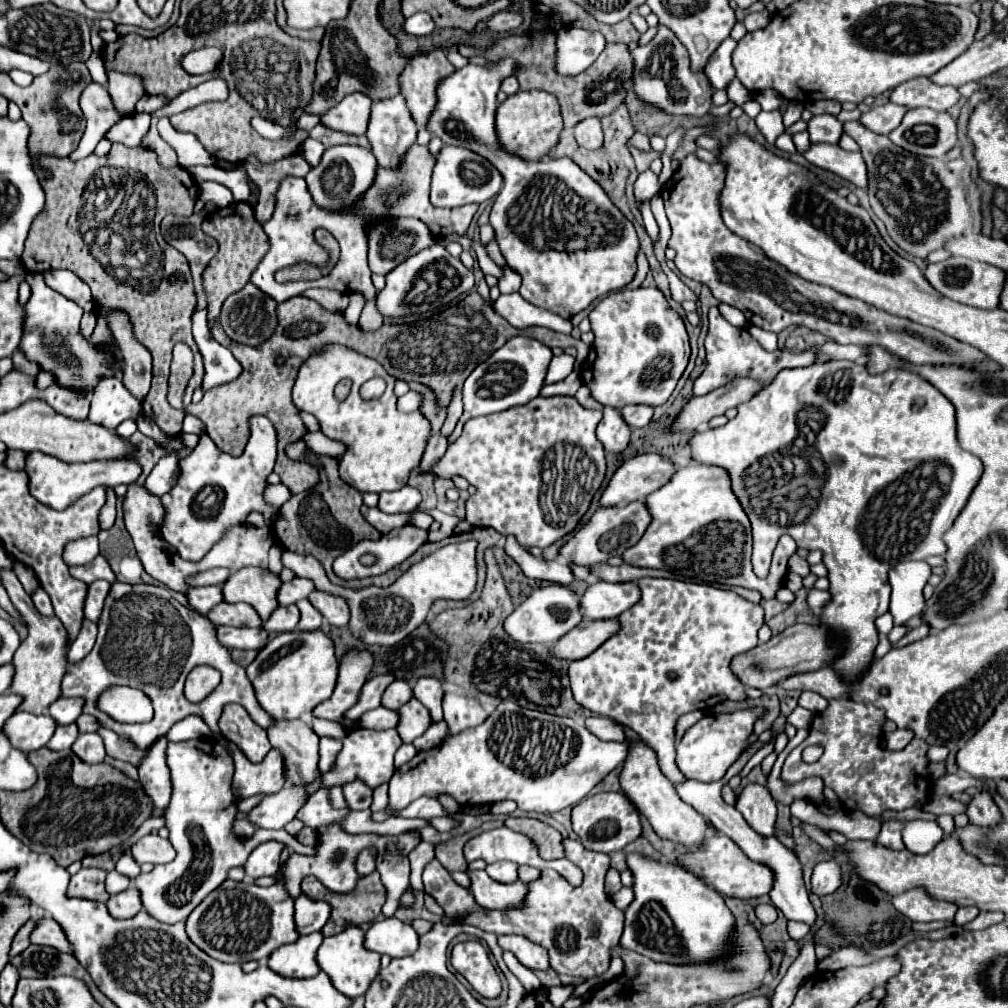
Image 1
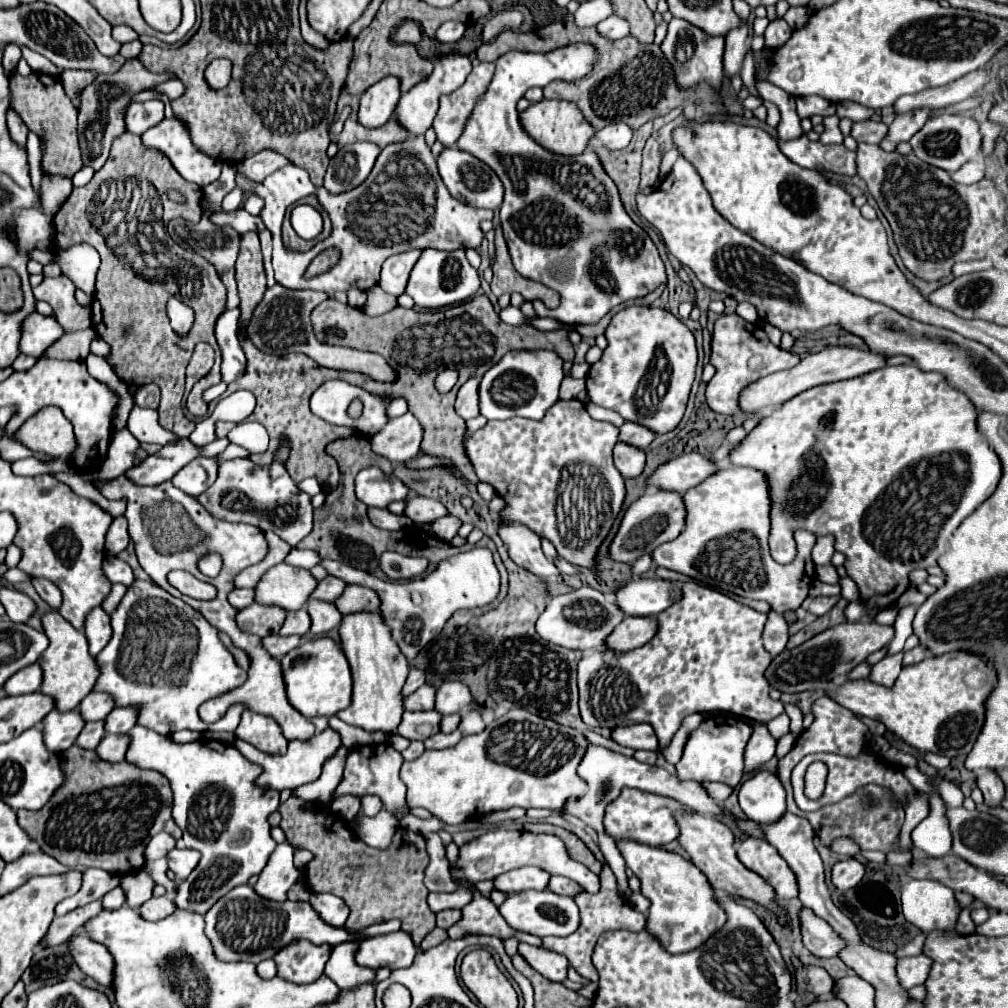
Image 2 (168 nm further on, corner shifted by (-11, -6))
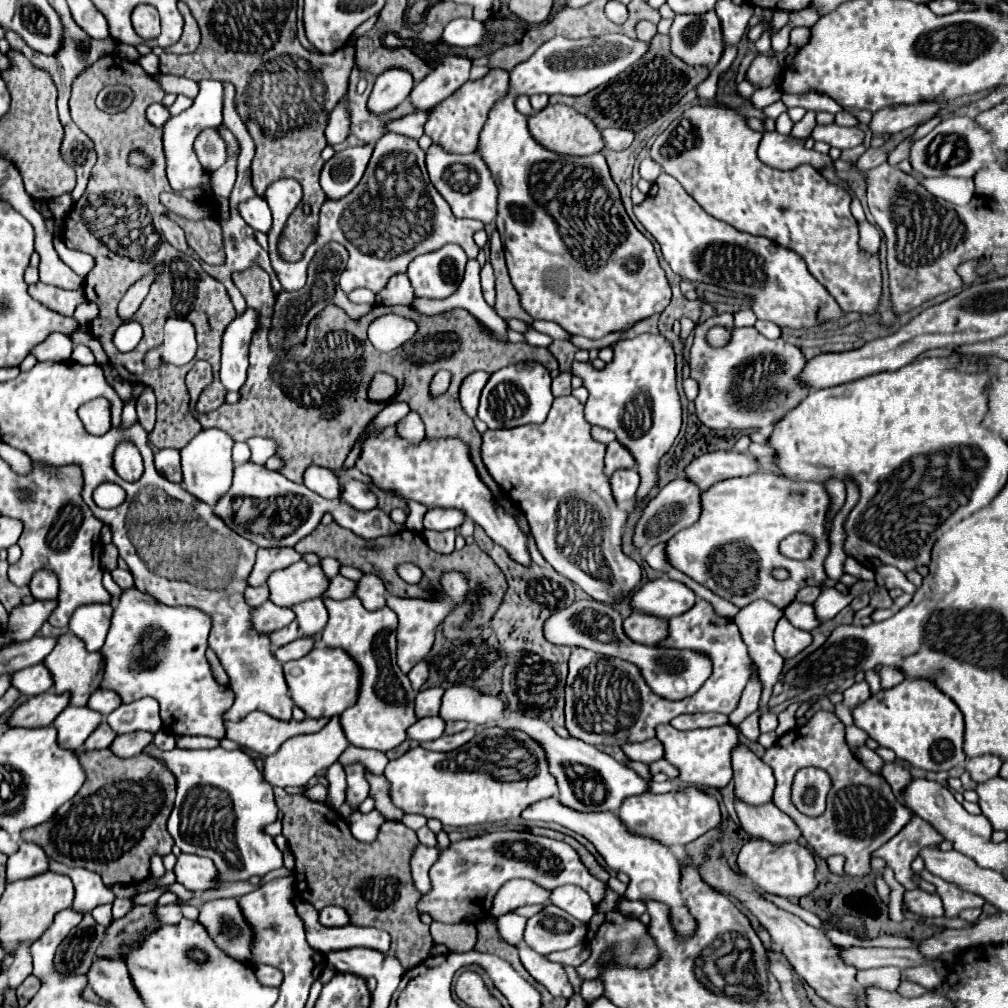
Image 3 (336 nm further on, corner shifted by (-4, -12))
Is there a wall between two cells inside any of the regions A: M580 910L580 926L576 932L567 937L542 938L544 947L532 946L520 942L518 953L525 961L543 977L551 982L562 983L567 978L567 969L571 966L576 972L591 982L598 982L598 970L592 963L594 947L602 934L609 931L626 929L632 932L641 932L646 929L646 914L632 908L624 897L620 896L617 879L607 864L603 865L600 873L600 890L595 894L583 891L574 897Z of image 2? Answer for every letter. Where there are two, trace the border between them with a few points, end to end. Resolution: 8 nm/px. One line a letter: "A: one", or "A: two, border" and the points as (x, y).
A: two, border (543, 947), (564, 955), (570, 965)

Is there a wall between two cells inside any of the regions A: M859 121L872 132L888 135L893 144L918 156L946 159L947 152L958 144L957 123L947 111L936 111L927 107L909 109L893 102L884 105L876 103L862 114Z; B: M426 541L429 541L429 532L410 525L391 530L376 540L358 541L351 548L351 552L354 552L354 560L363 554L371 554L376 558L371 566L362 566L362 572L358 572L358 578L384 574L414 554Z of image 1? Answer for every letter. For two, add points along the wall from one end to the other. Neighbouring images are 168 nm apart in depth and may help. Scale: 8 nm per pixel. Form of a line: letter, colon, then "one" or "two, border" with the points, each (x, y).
A: two, border (908, 108), (896, 126), (886, 134)
B: one

